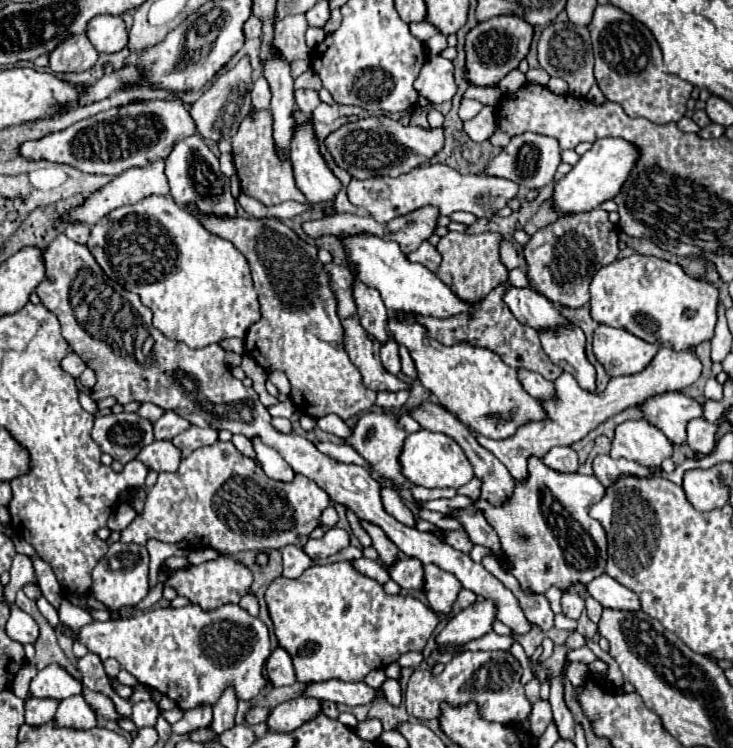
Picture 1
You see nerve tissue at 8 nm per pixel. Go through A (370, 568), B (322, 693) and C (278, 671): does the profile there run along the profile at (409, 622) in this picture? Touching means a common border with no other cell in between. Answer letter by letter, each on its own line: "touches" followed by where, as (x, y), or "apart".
A: touches (365, 575)
B: touches (336, 679)
C: touches (291, 660)

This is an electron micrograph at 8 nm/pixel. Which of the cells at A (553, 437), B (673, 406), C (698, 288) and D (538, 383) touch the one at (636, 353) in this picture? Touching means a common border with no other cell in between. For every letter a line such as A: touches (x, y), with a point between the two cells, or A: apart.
A: touches (642, 369)
B: apart
C: touches (631, 333)
D: apart

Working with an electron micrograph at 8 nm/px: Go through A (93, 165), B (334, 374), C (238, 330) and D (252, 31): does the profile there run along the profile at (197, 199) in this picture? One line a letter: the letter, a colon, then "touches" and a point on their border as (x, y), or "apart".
A: touches (179, 141)
B: touches (217, 215)
C: touches (179, 205)
D: apart

